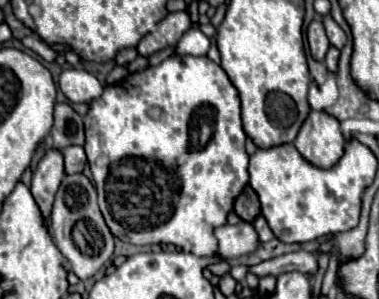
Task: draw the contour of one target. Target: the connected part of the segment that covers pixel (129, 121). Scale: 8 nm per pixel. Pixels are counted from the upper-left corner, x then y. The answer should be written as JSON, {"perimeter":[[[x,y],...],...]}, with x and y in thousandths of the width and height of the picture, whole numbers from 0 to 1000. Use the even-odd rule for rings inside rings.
{"perimeter":[[[454,184],[443,197],[433,197],[422,217],[412,224],[385,224],[380,237],[359,237],[343,244],[332,264],[322,264],[306,284],[274,284],[274,311],[248,331],[232,358],[232,378],[222,385],[222,431],[227,431],[227,478],[222,478],[222,505],[232,518],[232,552],[248,592],[248,619],[259,639],[259,686],[264,706],[280,732],[280,753],[290,759],[296,786],[311,793],[327,813],[348,813],[348,819],[412,819],[412,813],[454,813],[470,833],[480,833],[485,846],[517,853],[517,860],[538,860],[538,853],[565,853],[575,839],[575,799],[565,786],[570,759],[596,753],[596,726],[617,692],[623,652],[633,652],[633,639],[654,619],[654,512],[644,498],[644,472],[649,472],[649,445],[639,431],[639,391],[633,391],[633,324],[623,291],[612,284],[612,271],[602,264],[602,251],[591,244],[591,231],[554,204],[549,191],[507,191],[507,184]],[[396,365],[422,365],[422,391],[406,398],[391,385]]]}

